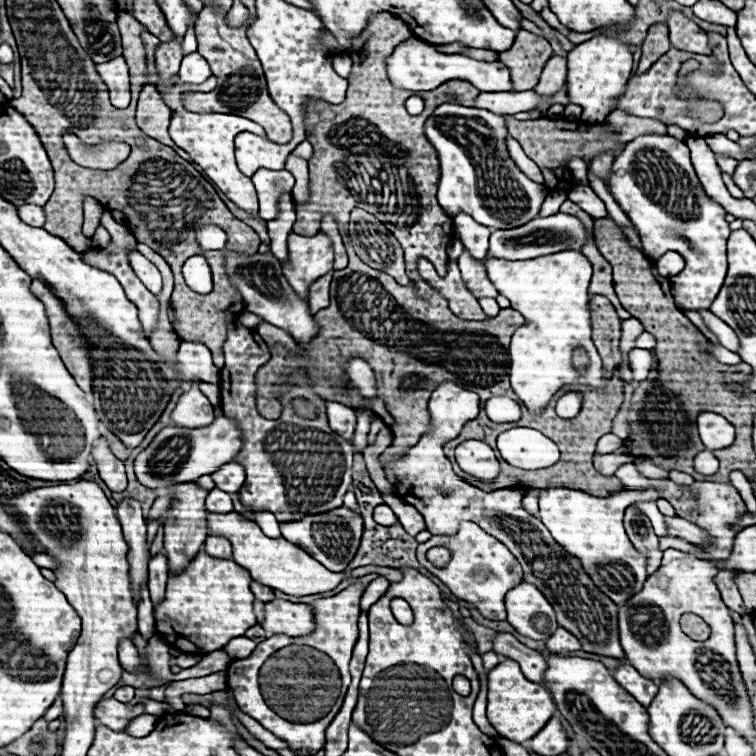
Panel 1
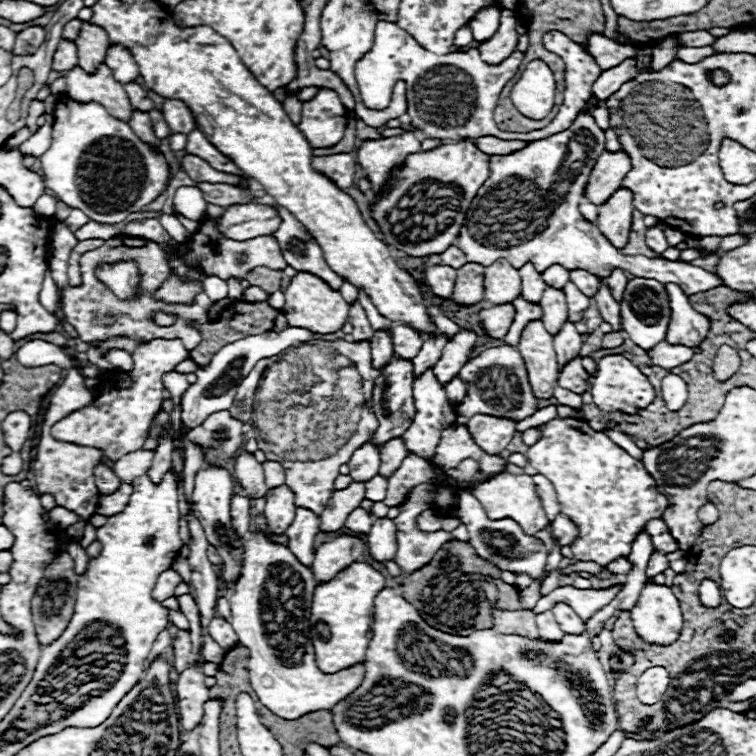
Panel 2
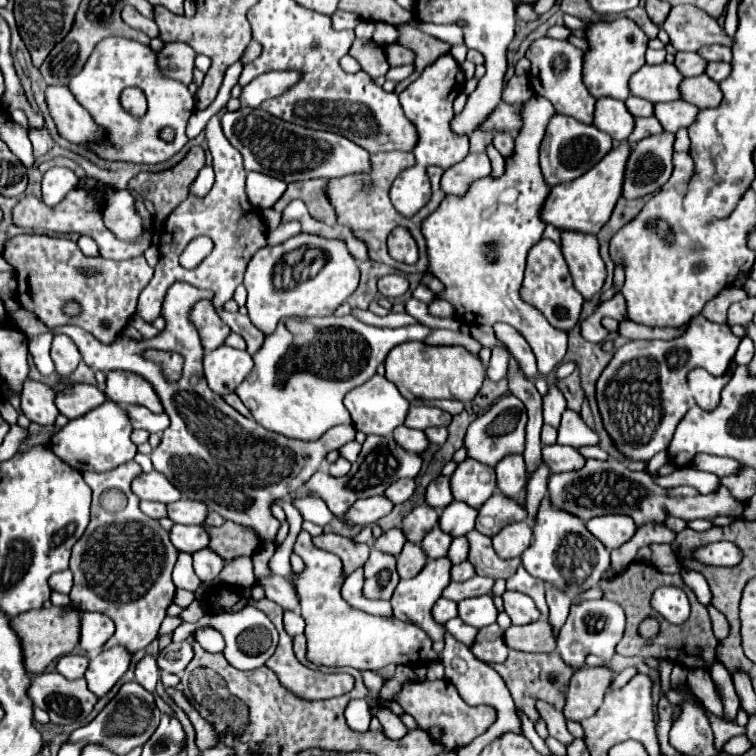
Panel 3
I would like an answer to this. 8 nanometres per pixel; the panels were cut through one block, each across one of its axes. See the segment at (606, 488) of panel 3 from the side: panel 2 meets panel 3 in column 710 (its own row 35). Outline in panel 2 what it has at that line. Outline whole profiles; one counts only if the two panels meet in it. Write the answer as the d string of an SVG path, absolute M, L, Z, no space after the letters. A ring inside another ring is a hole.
M502 10L500 14L500 26L496 30L496 34L480 44L480 56L484 62L490 64L498 64L502 62L502 58L508 58L518 44L518 34L516 34L516 18L514 12Z

